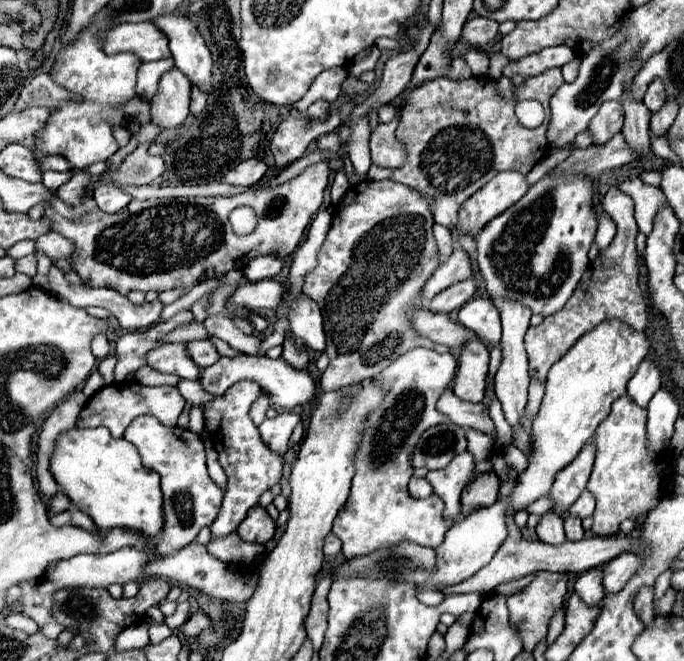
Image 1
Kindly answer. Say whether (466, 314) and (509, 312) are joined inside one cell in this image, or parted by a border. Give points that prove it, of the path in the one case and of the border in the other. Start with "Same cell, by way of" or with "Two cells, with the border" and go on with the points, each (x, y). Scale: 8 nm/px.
Two cells, with the border (493, 299), (494, 306), (496, 306), (500, 313), (502, 329), (500, 340), (502, 361), (494, 376), (494, 380)

